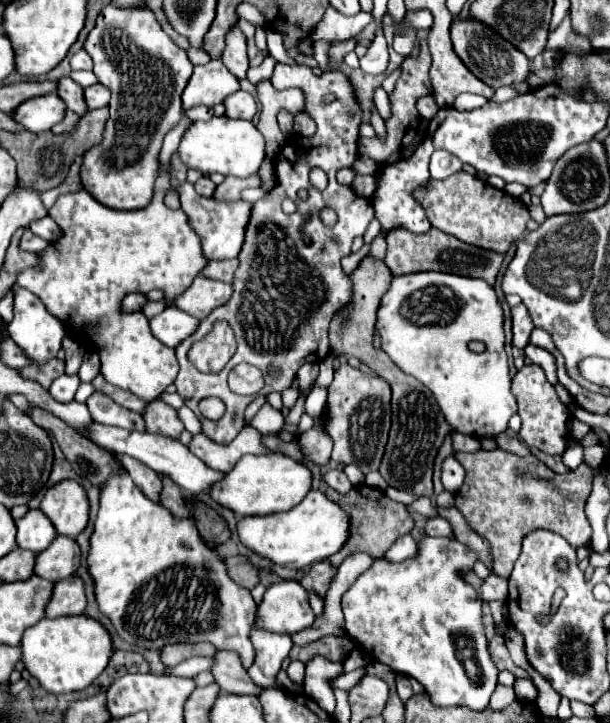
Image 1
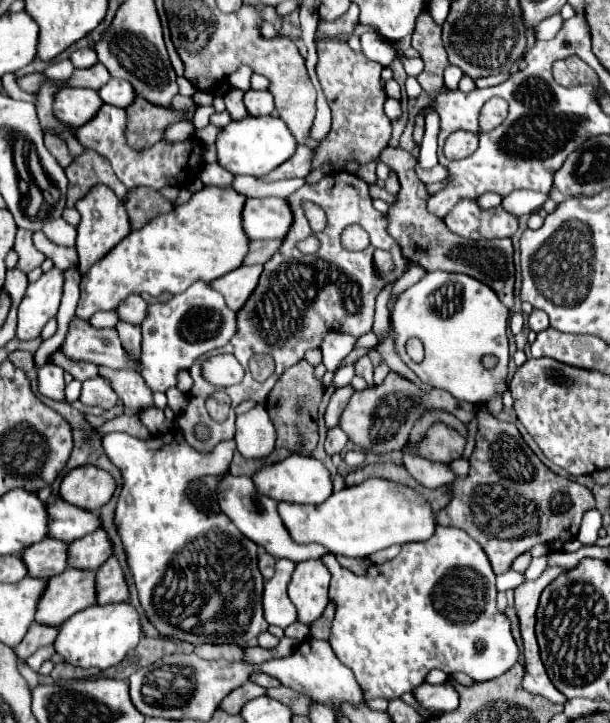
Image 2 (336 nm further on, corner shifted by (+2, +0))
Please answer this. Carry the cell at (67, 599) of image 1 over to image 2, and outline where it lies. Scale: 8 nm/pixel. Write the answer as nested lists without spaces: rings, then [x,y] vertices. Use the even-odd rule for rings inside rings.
[[[117,557],[105,561],[105,565],[97,571],[97,603],[121,603],[129,599],[129,587],[125,583],[125,575],[119,567]]]

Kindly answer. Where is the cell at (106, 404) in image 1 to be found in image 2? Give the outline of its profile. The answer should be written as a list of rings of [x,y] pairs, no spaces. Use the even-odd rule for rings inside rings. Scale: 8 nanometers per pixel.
[[[101,377],[83,381],[83,389],[81,389],[81,397],[79,401],[83,405],[97,405],[101,409],[111,409],[119,397],[115,395],[115,391],[109,387],[109,383]]]

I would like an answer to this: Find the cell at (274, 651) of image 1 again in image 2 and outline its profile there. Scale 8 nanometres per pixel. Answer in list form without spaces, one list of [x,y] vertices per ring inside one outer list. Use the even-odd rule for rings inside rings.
[[[279,559],[273,579],[269,579],[265,583],[265,593],[263,593],[265,619],[267,619],[267,623],[277,625],[281,629],[285,629],[297,621],[297,609],[287,597],[287,585],[291,581],[293,569],[295,569],[295,561]]]

